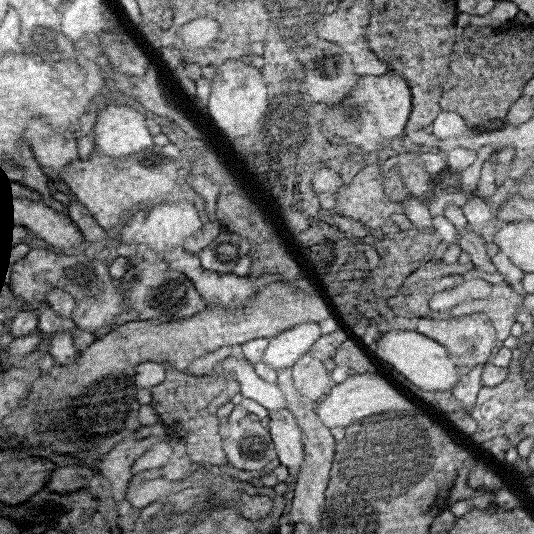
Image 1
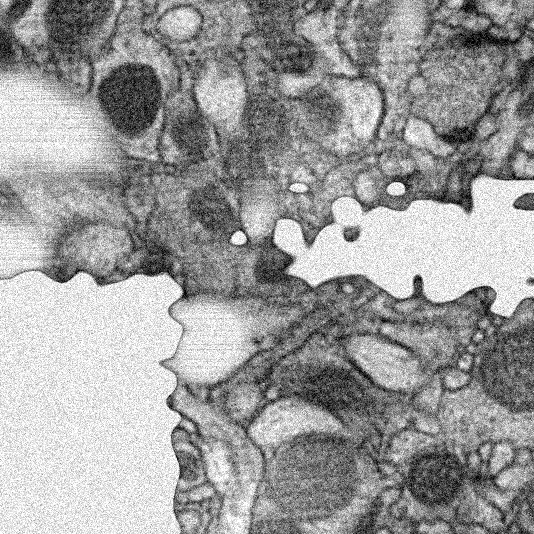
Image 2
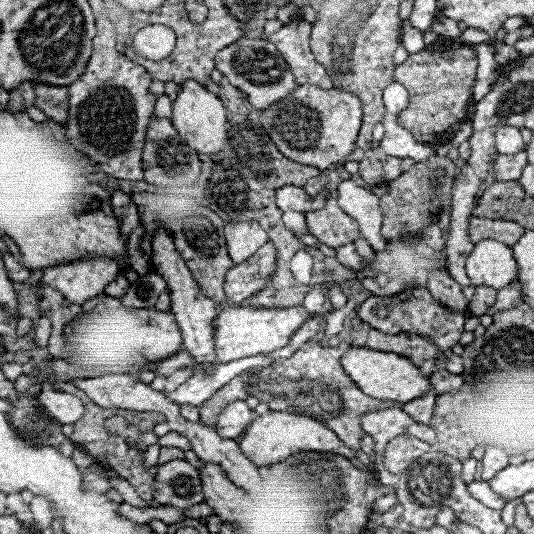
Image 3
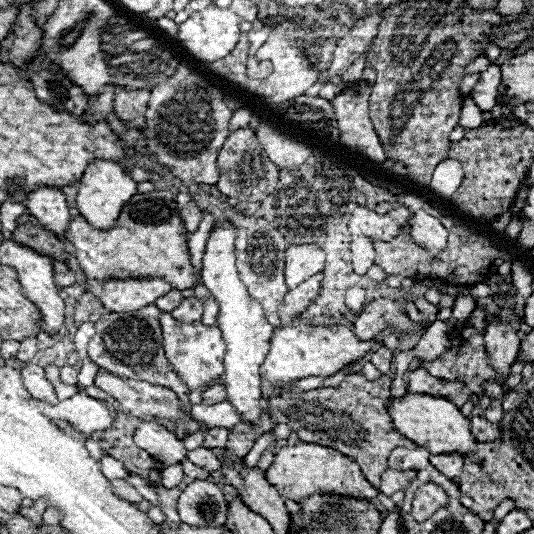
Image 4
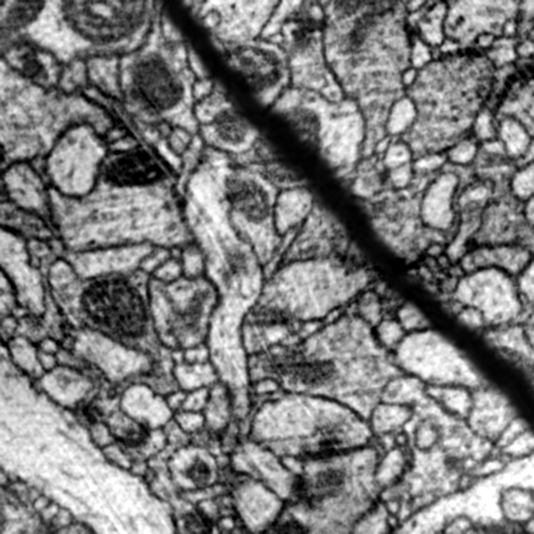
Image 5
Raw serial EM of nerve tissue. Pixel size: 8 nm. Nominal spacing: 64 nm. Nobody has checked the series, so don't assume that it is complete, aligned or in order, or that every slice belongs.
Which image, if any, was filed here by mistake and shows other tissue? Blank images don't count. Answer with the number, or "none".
none

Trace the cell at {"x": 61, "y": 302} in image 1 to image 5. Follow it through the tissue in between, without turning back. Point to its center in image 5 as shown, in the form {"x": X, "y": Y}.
{"x": 7, "y": 328}

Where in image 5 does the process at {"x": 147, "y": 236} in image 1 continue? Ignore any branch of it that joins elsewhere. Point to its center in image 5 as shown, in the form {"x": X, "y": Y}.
{"x": 93, "y": 263}

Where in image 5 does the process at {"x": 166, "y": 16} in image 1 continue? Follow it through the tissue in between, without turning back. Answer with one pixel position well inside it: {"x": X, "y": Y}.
{"x": 157, "y": 83}

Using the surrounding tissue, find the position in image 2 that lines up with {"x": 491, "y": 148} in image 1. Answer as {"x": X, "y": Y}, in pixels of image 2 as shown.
{"x": 459, "y": 157}

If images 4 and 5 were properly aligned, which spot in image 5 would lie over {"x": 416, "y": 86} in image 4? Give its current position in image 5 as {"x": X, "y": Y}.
{"x": 367, "y": 22}

